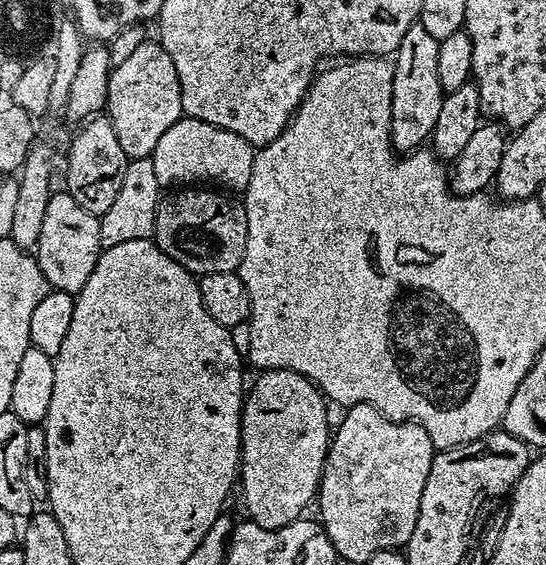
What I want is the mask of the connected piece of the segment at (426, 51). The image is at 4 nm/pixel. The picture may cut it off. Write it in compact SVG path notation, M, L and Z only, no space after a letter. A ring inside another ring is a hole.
M418 22L409 26L405 38L393 53L395 73L391 91L391 146L396 153L414 152L431 139L431 131L437 126L441 114L444 90L439 77L439 41Z

